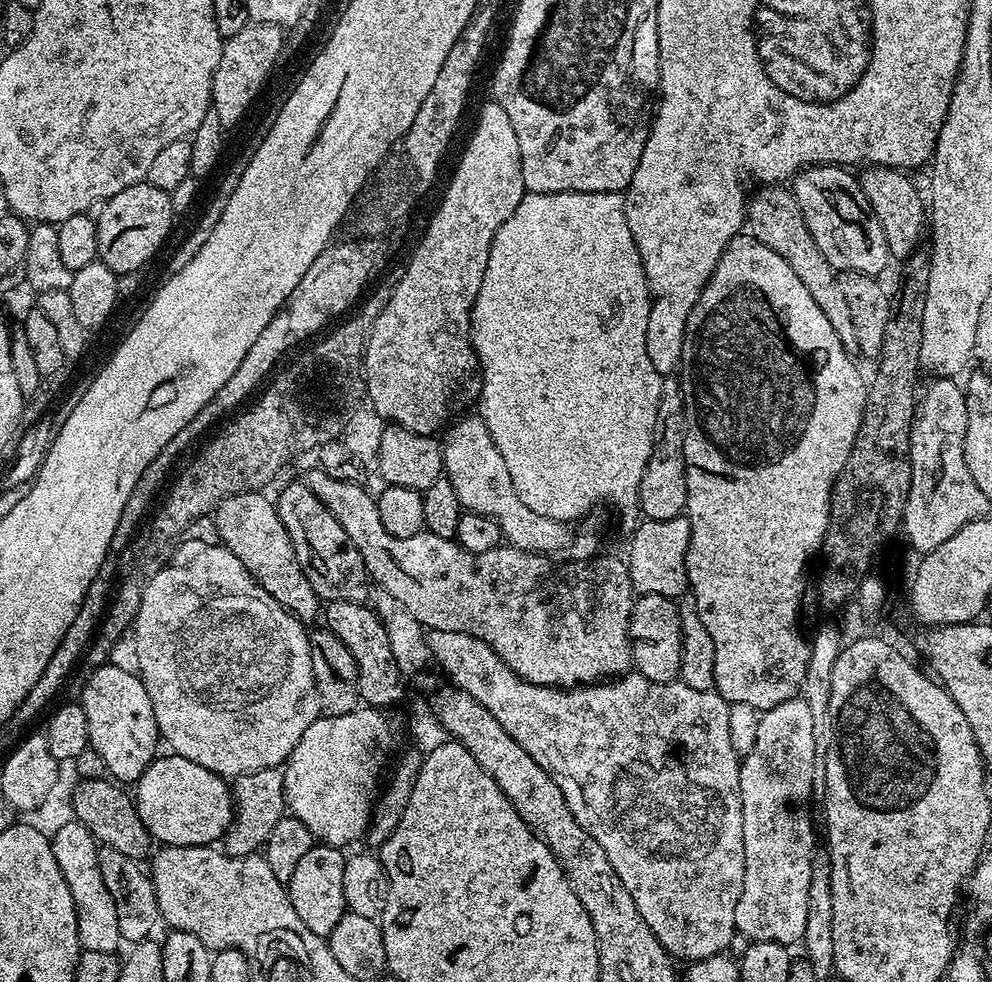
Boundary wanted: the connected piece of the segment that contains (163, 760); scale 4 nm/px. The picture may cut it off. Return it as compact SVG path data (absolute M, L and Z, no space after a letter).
M175 754L157 755L150 766L135 781L134 799L138 818L142 818L142 826L151 834L153 841L160 846L212 846L223 841L234 819L232 789L229 781L219 772L212 772L206 766L198 766L198 762L190 762L190 758L182 758Z

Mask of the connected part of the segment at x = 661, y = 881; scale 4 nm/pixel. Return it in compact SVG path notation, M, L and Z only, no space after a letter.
M438 630L427 633L431 659L434 664L441 668L449 676L451 683L455 687L461 688L470 698L482 702L486 710L498 720L502 730L558 782L558 790L562 790L566 798L566 806L570 806L570 811L574 818L578 818L578 826L606 850L606 858L610 858L610 866L614 866L614 874L622 878L622 886L630 890L630 898L634 898L634 906L638 906L638 914L654 930L654 938L662 942L665 952L677 961L695 962L705 960L711 956L719 956L729 951L728 947L732 944L732 936L737 935L736 923L734 922L734 910L738 906L738 898L742 894L744 885L744 871L746 870L746 854L742 846L742 798L740 797L740 761L741 757L736 756L736 748L732 745L732 716L730 705L727 700L720 697L719 692L699 692L690 690L690 686L673 682L670 684L659 684L650 682L641 676L639 672L632 670L619 678L609 679L607 682L597 682L585 684L578 688L547 688L526 682L506 662L486 646L478 638L470 634L461 632L447 632Z

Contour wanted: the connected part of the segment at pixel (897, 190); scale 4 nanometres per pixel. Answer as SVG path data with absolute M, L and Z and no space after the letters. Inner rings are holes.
M868 166L859 173L862 194L866 194L866 202L874 210L878 222L882 222L882 234L886 234L888 255L893 261L903 262L921 247L920 239L926 236L926 200L920 197L911 175L899 168L881 168Z

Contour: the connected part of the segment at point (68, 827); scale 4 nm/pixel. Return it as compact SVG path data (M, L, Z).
M68 818L50 839L58 870L62 870L62 878L66 878L66 886L70 886L70 898L74 898L81 949L85 952L98 950L98 954L119 953L122 941L118 930L118 910L114 907L114 898L110 898L110 890L106 890L106 882L102 882L102 870L98 870L98 842L75 818Z

